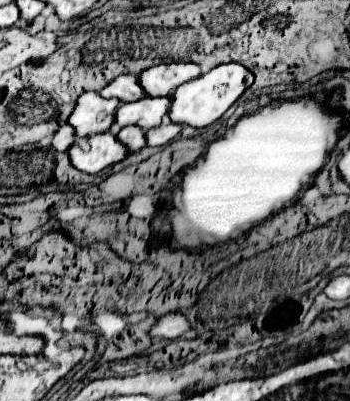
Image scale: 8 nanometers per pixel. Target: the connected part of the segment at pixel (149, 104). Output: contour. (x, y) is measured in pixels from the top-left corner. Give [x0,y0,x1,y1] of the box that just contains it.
[115,96,173,130]

